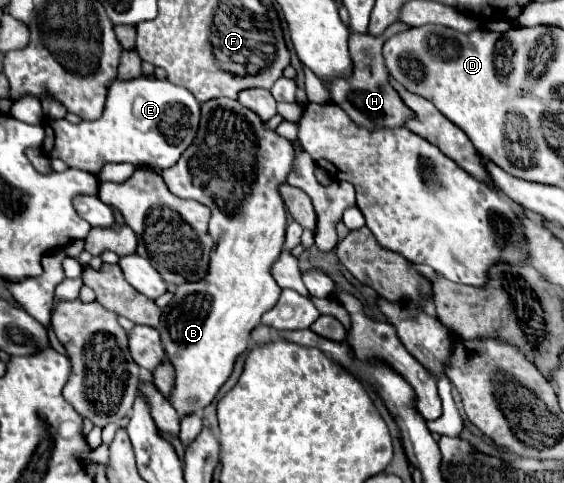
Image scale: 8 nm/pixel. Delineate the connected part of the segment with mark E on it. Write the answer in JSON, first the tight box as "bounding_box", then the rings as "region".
{"bounding_box":[44,75,200,175],"region":[[[142,75],[128,81],[114,79],[110,83],[104,115],[100,119],[80,121],[78,125],[66,119],[44,121],[44,155],[48,159],[60,159],[68,167],[76,167],[92,175],[98,175],[106,163],[132,163],[168,169],[196,137],[200,103],[184,87],[166,79]]]}

